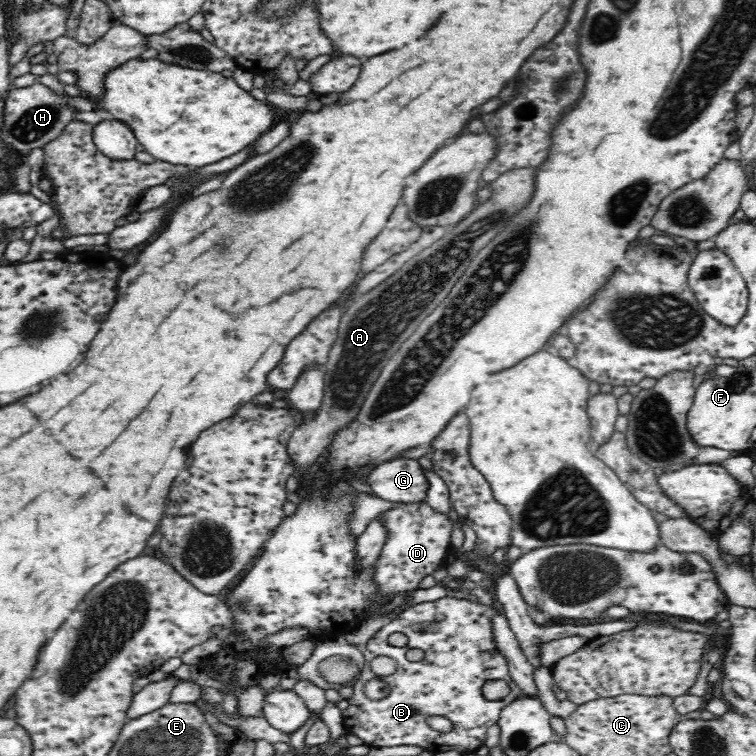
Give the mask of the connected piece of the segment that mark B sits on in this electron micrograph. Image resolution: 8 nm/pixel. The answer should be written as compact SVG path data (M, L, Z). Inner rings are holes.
M447 595L434 601L416 603L406 609L405 612L405 616L394 618L385 623L368 641L365 649L362 650L365 665L361 673L356 677L357 682L353 687L354 695L348 700L350 707L343 716L346 731L358 736L358 738L363 740L364 744L368 744L372 748L396 747L406 744L408 746L422 747L422 749L432 754L449 750L460 751L464 755L475 754L486 742L488 729L491 726L499 725L503 708L523 694L523 689L512 679L502 654L498 654L498 668L488 668L486 670L486 650L494 647L491 618L495 613L495 609L490 605L468 601L466 597ZM394 632L402 632L402 634L408 636L406 646L398 647L388 643L388 636ZM412 648L418 648L418 650L424 652L424 658L421 661L413 662L408 660L406 652L412 650ZM378 656L388 656L388 658L395 660L396 670L393 674L379 677L372 671L370 662L374 658L378 658ZM374 678L381 678L382 682L390 687L390 692L385 698L372 700L370 696L366 696L365 685L370 680L374 680ZM494 679L504 680L510 687L510 692L502 700L487 700L482 692L486 681ZM429 715L447 717L456 724L456 729L449 734L442 734L442 732L432 730L426 724L426 719Z

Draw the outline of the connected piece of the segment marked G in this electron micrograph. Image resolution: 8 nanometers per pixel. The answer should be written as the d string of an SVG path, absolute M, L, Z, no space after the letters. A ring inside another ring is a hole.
M403 457L378 465L369 472L367 483L376 496L404 504L422 504L431 486L420 462Z

